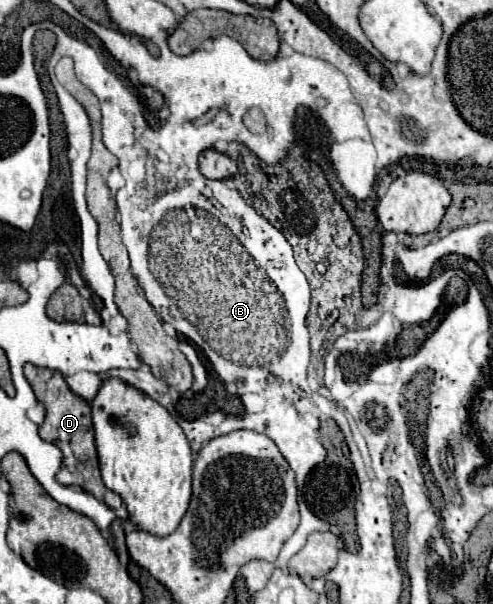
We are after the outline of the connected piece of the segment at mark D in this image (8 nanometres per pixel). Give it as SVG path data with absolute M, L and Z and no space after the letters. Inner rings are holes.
M33 364L25 366L25 378L31 384L35 396L39 402L43 402L47 416L45 422L39 426L39 436L47 442L53 442L61 448L63 452L63 466L61 472L57 474L57 480L65 486L81 486L83 490L91 492L93 496L97 496L97 500L109 504L109 508L119 508L121 506L121 496L107 490L101 474L99 474L99 462L97 462L97 452L95 452L95 438L93 438L93 424L91 424L91 406L81 400L79 396L75 396L63 374L57 370L49 370L49 368L37 368Z

